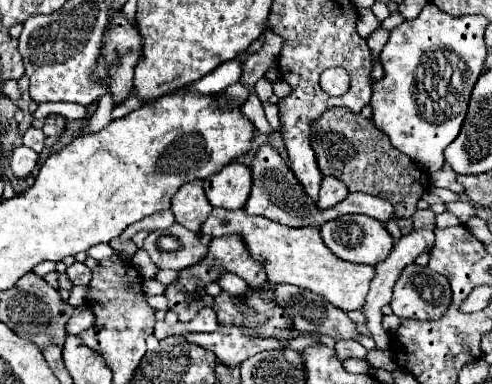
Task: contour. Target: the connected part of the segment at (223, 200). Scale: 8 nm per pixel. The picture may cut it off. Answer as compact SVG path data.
M241 162L225 164L217 174L203 180L203 188L211 206L239 210L245 206L251 190L251 172Z

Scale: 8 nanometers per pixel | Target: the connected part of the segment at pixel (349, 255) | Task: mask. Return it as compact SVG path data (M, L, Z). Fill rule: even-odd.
M345 214L341 218L325 222L319 230L321 230L321 238L323 238L325 246L335 256L339 256L341 260L347 260L347 262L355 262L355 264L375 266L375 264L383 262L393 248L393 238L385 230L385 226L379 220L369 218L369 216L361 216L361 214L355 214L355 216Z

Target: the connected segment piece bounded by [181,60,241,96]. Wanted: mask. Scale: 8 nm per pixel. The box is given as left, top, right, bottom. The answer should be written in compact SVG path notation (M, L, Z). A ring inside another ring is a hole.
M231 60L231 62L217 66L213 72L205 74L205 78L199 78L197 82L185 86L181 92L195 92L195 94L211 96L211 94L217 94L219 90L223 90L225 86L237 82L239 76L241 76L241 62Z

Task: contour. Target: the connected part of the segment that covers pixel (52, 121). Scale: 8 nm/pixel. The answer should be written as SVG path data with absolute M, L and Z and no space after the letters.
M47 118L45 126L41 128L45 138L51 138L51 136L61 136L63 130L65 130L65 122L59 120L59 118Z

